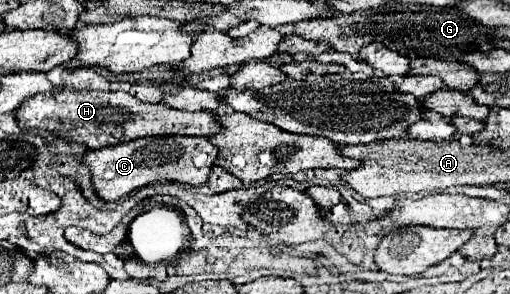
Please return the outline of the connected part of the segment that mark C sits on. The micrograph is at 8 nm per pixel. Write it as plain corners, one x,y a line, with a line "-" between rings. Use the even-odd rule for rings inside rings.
143,137
103,149
91,149
83,157
93,175
97,195
105,201
117,201
123,195
157,181
177,181
189,185
207,185
215,167
219,149
207,137

